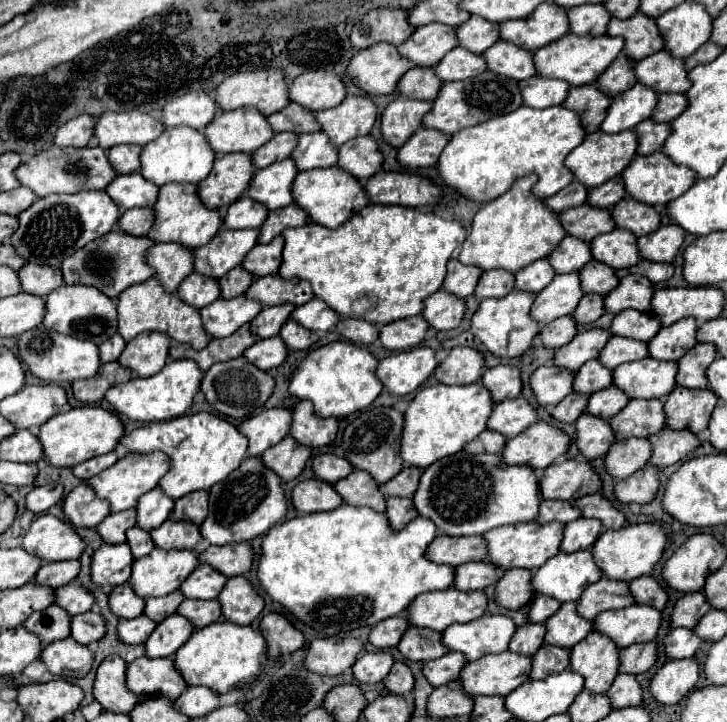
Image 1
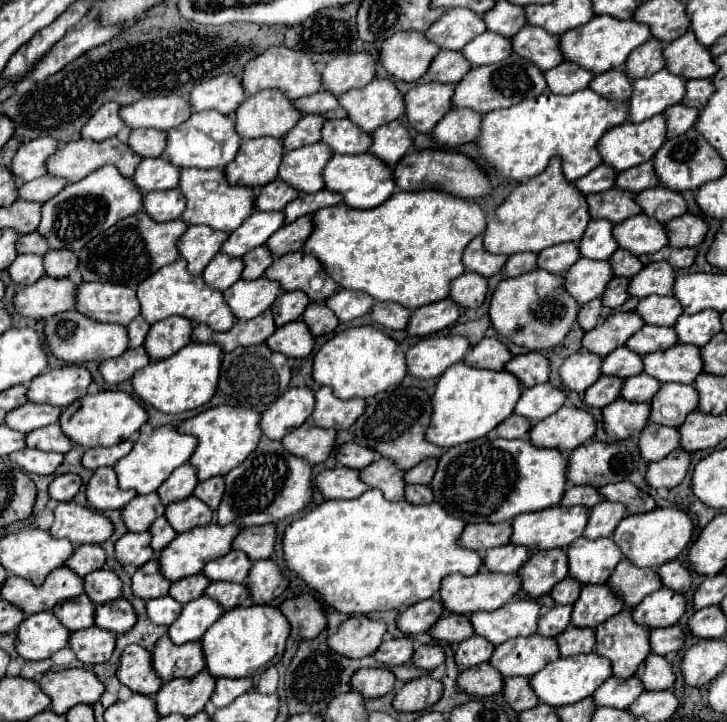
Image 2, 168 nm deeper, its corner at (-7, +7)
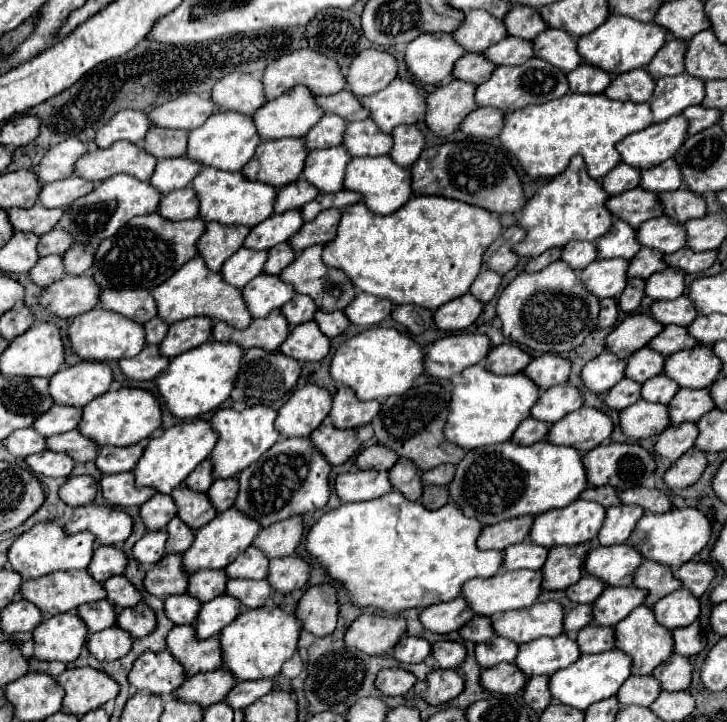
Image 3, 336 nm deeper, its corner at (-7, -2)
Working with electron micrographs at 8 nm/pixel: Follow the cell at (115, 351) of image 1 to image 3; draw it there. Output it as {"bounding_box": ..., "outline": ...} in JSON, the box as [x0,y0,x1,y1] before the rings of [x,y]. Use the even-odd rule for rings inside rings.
{"bounding_box":[144,317,168,345],"outline":[[[154,317],[148,323],[144,323],[144,331],[146,331],[146,345],[158,345],[168,331],[168,323]]]}

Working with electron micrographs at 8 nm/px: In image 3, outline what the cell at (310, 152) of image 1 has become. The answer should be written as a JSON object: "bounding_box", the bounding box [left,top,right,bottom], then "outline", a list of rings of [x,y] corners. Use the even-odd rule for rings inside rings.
{"bounding_box":[342,119,392,157],"outline":[[[364,119],[346,125],[342,145],[350,157],[378,157],[390,151],[392,137],[384,135],[372,119]]]}

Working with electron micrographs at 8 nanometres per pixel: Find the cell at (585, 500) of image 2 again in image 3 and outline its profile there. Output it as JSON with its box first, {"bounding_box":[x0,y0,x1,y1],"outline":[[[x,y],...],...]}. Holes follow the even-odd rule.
{"bounding_box":[580,487,620,507],"outline":[[[588,487],[588,489],[584,489],[580,493],[580,499],[596,501],[602,507],[612,507],[612,505],[618,505],[620,503],[616,499],[616,489],[614,487]]]}

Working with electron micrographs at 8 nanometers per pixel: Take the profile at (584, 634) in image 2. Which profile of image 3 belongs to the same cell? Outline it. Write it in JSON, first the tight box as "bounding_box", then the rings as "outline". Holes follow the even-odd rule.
{"bounding_box":[576,627,614,655],"outline":[[[584,627],[576,637],[578,649],[582,655],[602,653],[614,649],[614,629],[612,627]]]}

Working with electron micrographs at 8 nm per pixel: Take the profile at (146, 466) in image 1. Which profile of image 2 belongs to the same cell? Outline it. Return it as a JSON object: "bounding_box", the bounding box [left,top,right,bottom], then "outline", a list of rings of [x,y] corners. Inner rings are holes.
{"bounding_box":[114,424,196,494],"outline":[[[166,424],[156,428],[152,434],[140,434],[134,442],[134,448],[128,456],[116,462],[114,470],[118,474],[118,484],[124,490],[134,488],[138,494],[150,494],[156,492],[162,482],[182,464],[190,460],[190,454],[196,450],[196,438],[190,434],[180,434],[176,426]]]}

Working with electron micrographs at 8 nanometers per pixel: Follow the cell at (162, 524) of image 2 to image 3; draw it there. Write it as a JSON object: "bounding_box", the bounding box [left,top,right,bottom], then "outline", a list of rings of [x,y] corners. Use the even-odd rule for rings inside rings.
{"bounding_box":[166,517,194,555],"outline":[[[174,517],[166,525],[166,533],[168,533],[168,541],[166,541],[166,553],[168,555],[172,555],[172,553],[184,553],[192,545],[194,533],[178,517]]]}

